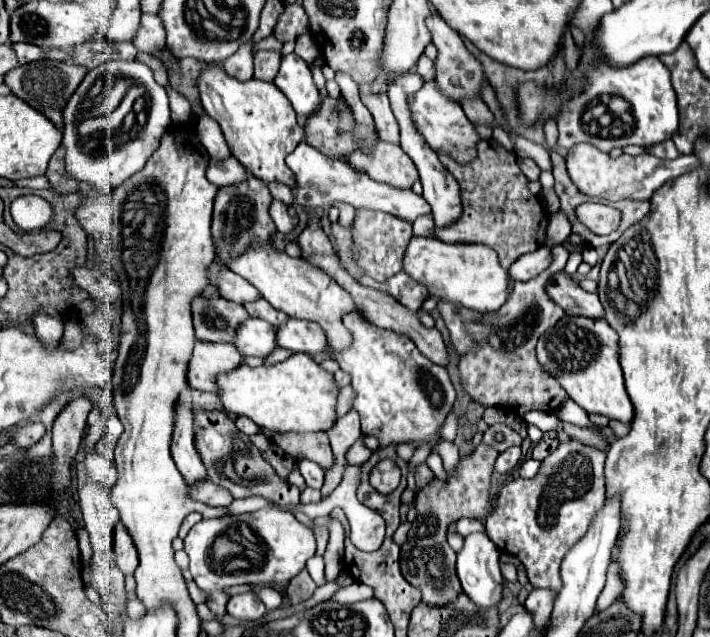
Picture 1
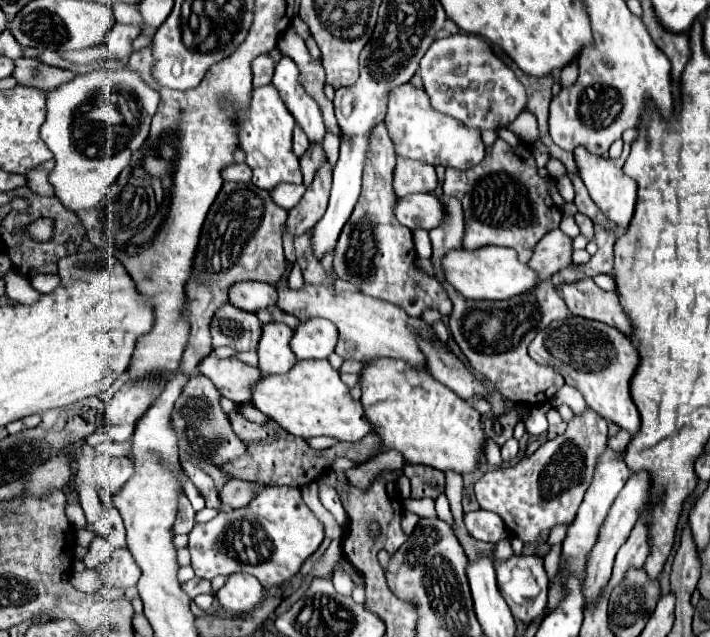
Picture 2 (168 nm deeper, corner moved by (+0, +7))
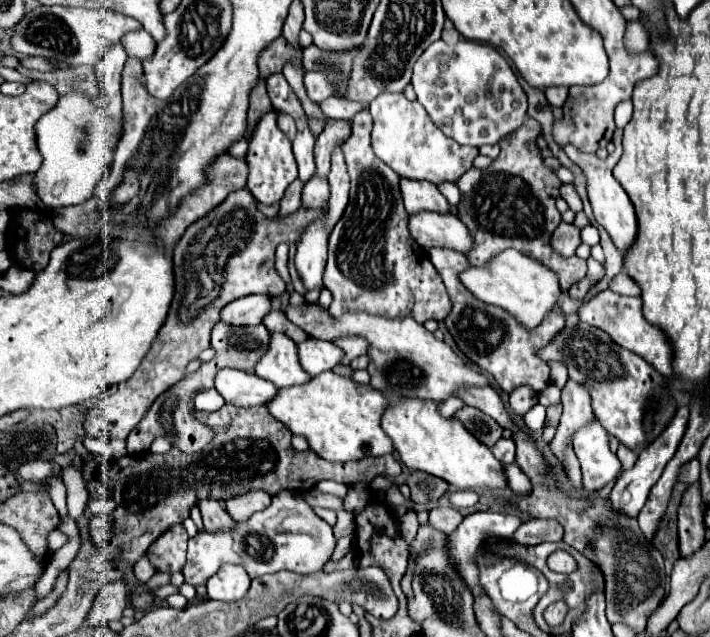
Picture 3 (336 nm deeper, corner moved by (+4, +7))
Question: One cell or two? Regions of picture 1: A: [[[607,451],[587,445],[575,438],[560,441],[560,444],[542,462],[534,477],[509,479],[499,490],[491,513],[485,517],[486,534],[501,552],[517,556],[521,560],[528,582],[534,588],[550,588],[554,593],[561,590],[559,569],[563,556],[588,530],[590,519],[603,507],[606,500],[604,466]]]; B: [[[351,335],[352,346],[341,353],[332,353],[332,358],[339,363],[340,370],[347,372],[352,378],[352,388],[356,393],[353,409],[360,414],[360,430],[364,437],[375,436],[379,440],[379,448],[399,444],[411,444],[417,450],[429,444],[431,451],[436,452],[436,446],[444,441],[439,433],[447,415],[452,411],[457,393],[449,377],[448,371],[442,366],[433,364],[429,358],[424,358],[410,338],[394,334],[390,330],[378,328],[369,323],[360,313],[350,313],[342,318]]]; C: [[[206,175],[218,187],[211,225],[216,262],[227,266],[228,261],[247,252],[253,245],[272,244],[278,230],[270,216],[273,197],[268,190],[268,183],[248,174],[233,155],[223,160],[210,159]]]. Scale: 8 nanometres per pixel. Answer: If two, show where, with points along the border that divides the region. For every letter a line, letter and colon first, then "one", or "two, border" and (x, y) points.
A: one
B: one
C: two, border (248, 174), (239, 183), (218, 187)

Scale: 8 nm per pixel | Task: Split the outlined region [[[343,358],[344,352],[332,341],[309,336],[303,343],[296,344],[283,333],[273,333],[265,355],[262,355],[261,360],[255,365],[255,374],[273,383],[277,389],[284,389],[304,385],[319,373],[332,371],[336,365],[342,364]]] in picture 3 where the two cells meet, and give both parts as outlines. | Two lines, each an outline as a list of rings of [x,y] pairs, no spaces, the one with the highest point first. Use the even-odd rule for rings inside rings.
[[[283,333],[271,334],[265,355],[262,355],[261,360],[258,360],[258,363],[255,365],[255,374],[266,381],[273,383],[277,389],[304,385],[304,383],[308,383],[312,378],[307,371],[303,370],[298,359],[297,344],[294,343],[292,339],[289,339],[287,335],[283,335]]]
[[[309,339],[297,344],[298,359],[304,371],[315,377],[324,371],[332,371],[339,364],[342,364],[344,352],[332,341]]]

